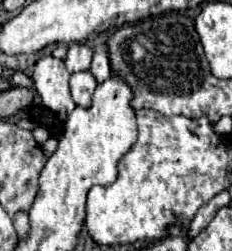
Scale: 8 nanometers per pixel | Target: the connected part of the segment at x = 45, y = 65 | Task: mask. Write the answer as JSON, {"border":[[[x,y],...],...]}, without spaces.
{"border":[[[51,55],[41,57],[35,63],[31,79],[47,109],[55,111],[61,117],[71,115],[75,101],[69,91],[69,71],[61,59],[53,59]]]}

